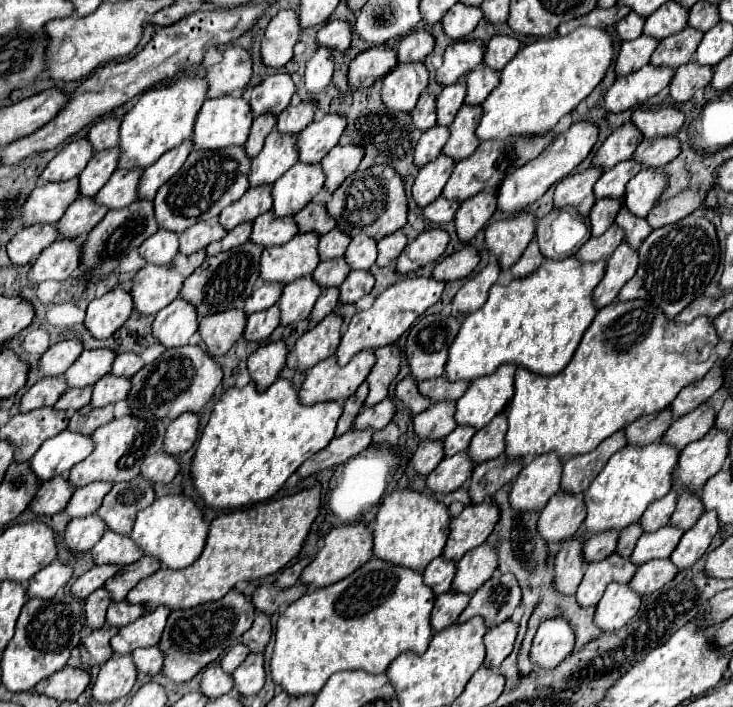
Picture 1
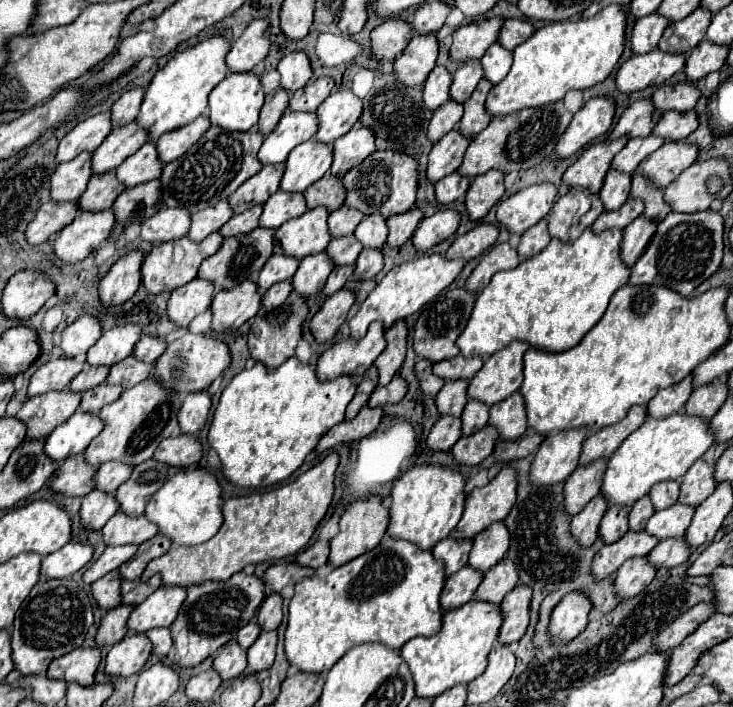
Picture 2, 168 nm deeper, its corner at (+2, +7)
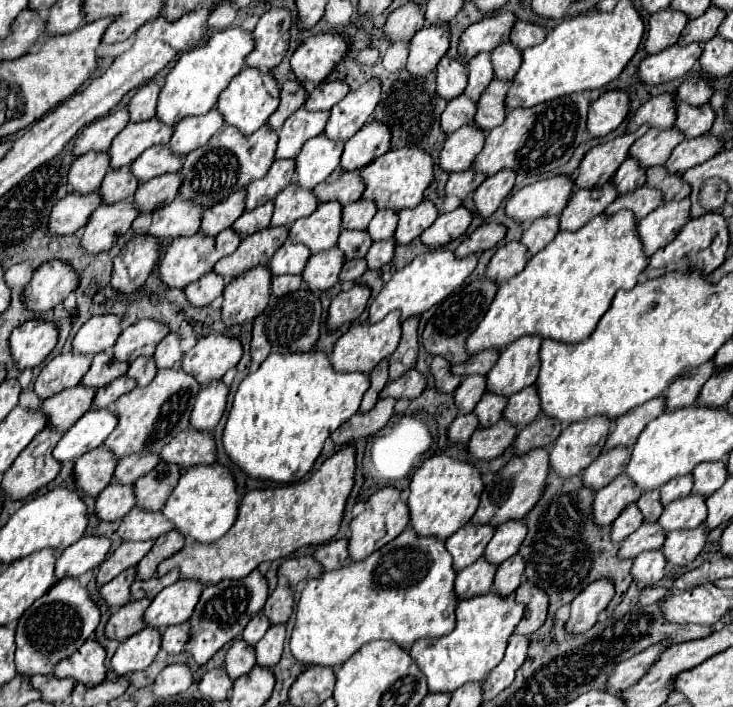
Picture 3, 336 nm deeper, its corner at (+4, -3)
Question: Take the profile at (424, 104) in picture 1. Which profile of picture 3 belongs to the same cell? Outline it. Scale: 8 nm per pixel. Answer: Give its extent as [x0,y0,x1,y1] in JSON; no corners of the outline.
[437,58,467,100]

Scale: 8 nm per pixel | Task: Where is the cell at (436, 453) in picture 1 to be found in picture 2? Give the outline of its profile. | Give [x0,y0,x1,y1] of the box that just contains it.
[427,416,461,452]

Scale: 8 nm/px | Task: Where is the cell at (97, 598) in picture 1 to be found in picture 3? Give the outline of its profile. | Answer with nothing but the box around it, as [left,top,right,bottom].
[101,568,137,610]

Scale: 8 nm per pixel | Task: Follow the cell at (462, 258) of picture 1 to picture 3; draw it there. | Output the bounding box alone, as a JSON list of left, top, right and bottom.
[455,222,507,258]

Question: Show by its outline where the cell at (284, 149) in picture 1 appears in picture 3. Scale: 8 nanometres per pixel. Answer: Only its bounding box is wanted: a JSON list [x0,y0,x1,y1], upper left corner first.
[275,108,329,158]

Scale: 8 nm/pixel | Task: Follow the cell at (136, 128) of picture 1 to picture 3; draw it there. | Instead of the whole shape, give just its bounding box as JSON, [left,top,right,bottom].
[157,26,255,126]

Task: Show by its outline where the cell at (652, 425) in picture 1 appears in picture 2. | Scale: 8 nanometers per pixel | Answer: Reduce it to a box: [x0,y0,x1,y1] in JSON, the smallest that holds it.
[647,376,693,418]

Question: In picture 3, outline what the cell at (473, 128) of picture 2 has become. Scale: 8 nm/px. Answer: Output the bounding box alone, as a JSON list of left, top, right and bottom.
[475,80,513,132]

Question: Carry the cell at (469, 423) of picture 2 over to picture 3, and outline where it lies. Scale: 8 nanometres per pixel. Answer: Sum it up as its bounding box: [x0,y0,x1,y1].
[475,394,507,428]

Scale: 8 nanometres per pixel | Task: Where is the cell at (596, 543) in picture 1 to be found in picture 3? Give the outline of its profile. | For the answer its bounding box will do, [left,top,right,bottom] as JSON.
[611,504,643,542]

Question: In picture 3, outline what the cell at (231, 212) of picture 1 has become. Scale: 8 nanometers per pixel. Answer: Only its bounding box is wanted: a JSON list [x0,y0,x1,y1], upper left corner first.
[247,160,295,210]

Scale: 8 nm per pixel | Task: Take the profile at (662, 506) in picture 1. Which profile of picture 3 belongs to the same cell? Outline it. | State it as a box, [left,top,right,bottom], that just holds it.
[661,474,693,506]

